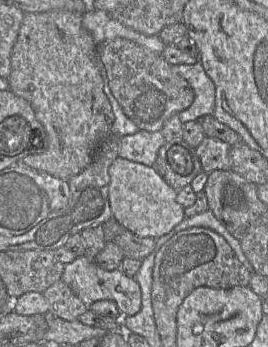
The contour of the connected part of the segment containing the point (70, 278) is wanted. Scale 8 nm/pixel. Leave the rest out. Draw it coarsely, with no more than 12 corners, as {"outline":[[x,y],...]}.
{"outline":[[86,256],[65,264],[61,280],[88,307],[112,300],[123,316],[141,308],[141,289],[120,269]]}

